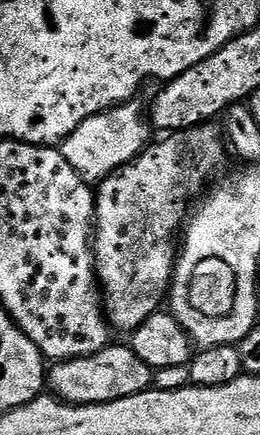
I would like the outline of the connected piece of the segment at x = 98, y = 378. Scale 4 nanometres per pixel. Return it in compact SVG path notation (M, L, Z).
M109 344L105 350L74 360L57 362L47 371L46 386L59 401L69 406L89 406L122 400L149 389L154 382L154 372L132 351L131 345Z

